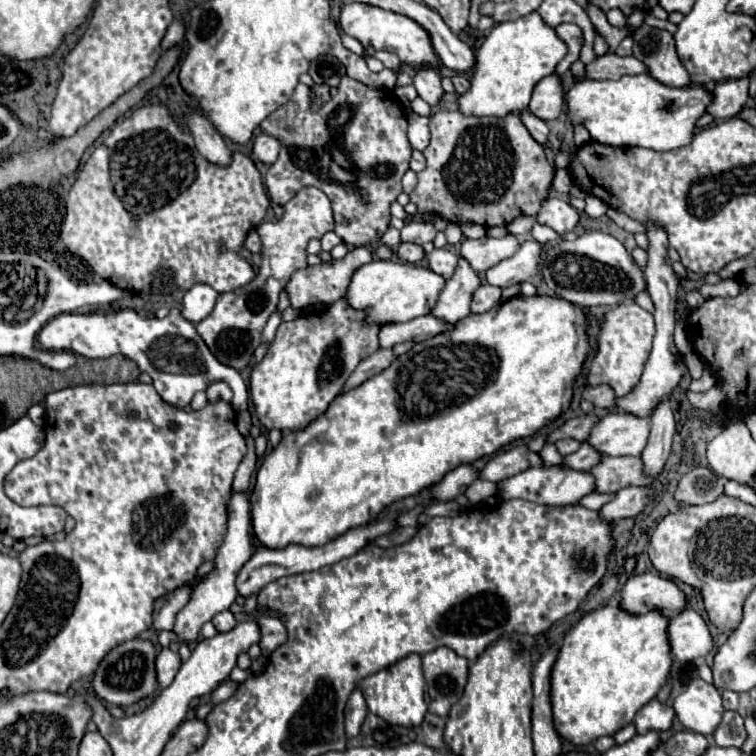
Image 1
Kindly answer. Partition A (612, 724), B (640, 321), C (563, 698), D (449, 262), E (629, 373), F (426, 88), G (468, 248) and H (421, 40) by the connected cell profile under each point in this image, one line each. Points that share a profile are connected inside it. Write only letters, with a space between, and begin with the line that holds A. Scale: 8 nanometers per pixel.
A C
B E
D
F
G
H

